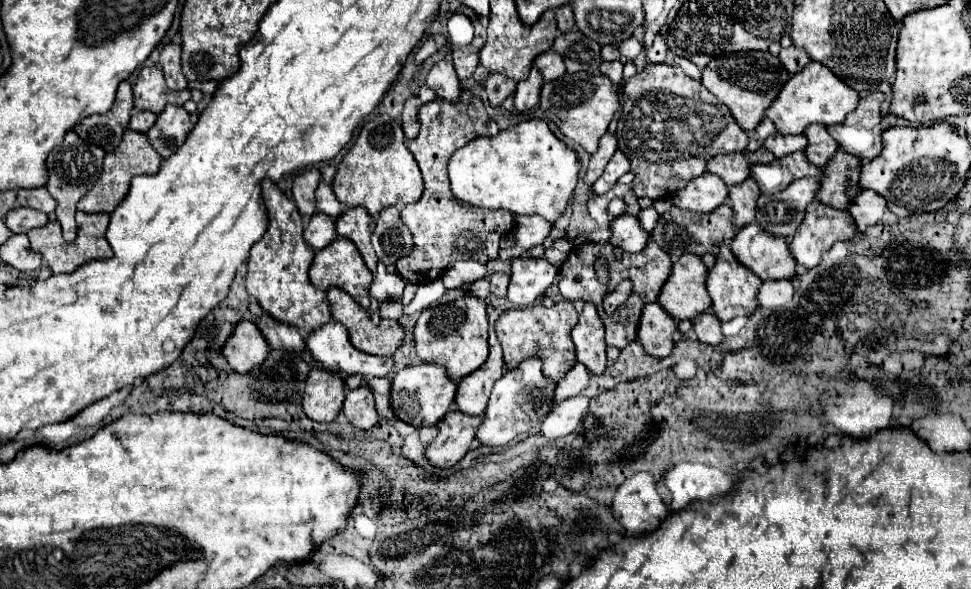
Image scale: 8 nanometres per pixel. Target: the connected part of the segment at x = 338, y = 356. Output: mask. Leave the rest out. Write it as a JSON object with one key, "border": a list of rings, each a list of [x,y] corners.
{"border":[[[328,322],[322,328],[316,328],[314,332],[306,334],[304,342],[306,342],[306,350],[328,370],[338,372],[340,376],[350,376],[350,374],[360,374],[360,376],[368,376],[368,378],[384,378],[392,372],[394,368],[394,358],[392,356],[372,356],[372,354],[364,354],[356,348],[352,348],[350,340],[348,340],[348,330],[344,328],[344,324],[340,322]]]}

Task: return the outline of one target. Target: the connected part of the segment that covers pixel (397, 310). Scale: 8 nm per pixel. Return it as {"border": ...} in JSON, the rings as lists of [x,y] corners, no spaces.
{"border":[[[388,300],[388,302],[382,302],[382,306],[380,306],[380,316],[382,318],[396,318],[396,320],[400,320],[402,314],[404,314],[402,300]]]}

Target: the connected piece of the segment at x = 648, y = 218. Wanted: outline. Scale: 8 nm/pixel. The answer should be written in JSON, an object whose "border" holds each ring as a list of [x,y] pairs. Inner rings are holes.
{"border":[[[644,208],[644,210],[638,214],[638,220],[640,220],[640,224],[642,224],[644,230],[652,232],[652,230],[656,228],[658,220],[660,220],[660,214],[658,214],[654,208]]]}

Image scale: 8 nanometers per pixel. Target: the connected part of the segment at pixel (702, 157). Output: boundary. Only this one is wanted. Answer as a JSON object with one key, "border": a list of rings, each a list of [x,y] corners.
{"border":[[[646,64],[642,72],[626,82],[624,90],[628,94],[628,100],[618,120],[616,138],[618,148],[628,156],[628,160],[632,162],[632,170],[636,172],[634,194],[638,198],[672,198],[676,190],[684,188],[690,180],[706,172],[706,164],[710,158],[714,158],[716,154],[744,152],[748,146],[748,134],[736,124],[730,108],[720,104],[718,98],[706,86],[702,86],[702,82],[686,76],[680,66]]]}

